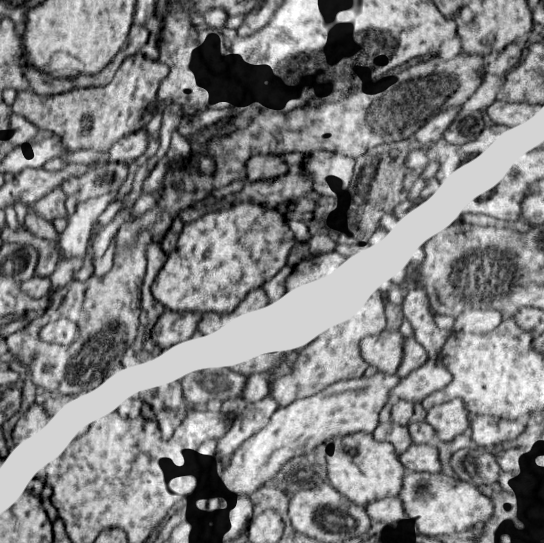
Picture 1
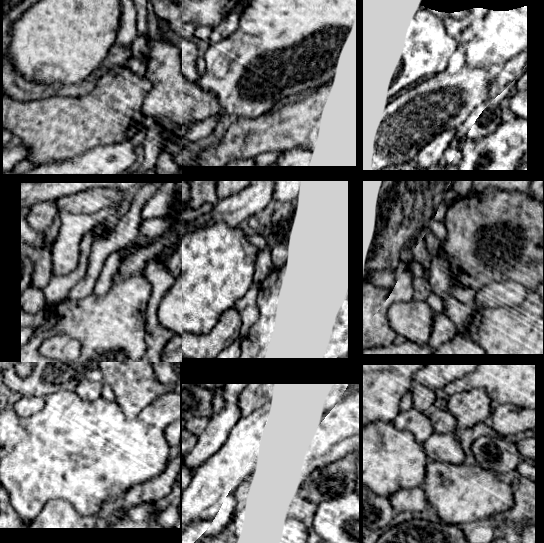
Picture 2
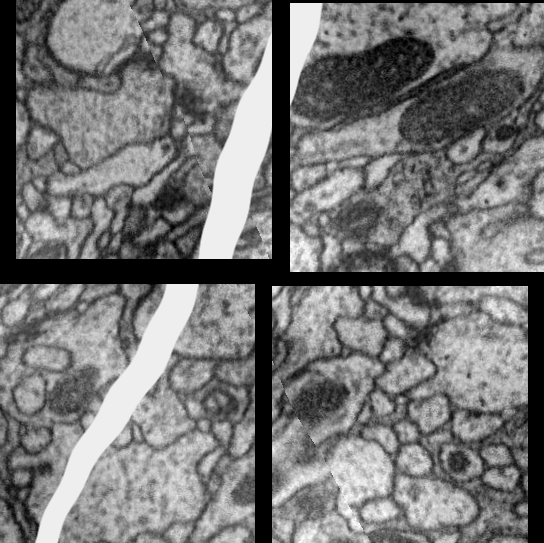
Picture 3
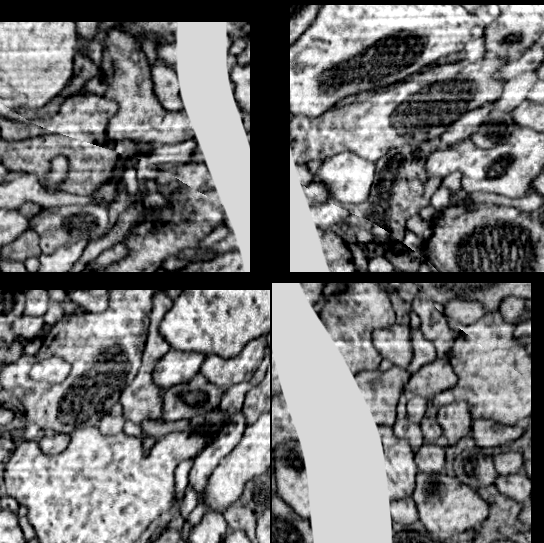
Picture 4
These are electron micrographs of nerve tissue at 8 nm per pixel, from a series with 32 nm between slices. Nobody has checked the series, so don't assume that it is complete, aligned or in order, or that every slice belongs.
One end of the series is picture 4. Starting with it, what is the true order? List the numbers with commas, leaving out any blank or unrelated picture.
4, 1, 2, 3

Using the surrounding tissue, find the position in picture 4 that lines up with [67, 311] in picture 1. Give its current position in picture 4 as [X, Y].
[61, 349]

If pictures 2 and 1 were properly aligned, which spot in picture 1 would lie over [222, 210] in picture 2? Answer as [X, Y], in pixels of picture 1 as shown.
[254, 192]

